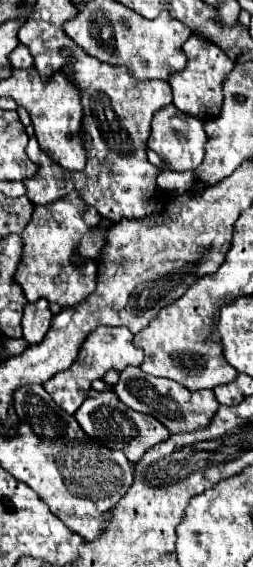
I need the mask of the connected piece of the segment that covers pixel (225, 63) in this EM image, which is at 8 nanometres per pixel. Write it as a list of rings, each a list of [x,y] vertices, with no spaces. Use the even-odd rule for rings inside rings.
[[[191,36],[183,44],[183,52],[187,56],[187,68],[183,68],[183,72],[169,76],[169,84],[173,90],[173,104],[179,110],[193,114],[201,120],[205,120],[205,112],[211,112],[209,118],[217,118],[221,110],[221,102],[223,102],[223,80],[227,78],[227,72],[231,72],[235,64],[219,46],[207,44],[205,40],[197,36]]]

